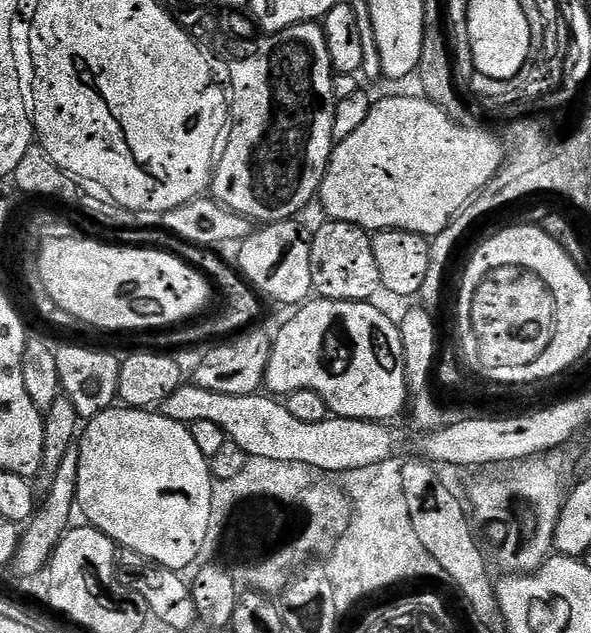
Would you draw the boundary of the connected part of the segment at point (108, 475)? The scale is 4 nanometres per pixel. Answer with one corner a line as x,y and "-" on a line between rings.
112,408
101,412
96,418
90,419
82,427
81,437
78,439
80,448
80,466
77,472
77,506
90,525
96,526
102,534
108,534
116,544
124,551
137,553
149,563
156,566
166,566
167,568
183,572
187,565
202,552
208,545
206,533
209,531
210,505
212,503
213,477
209,459
201,456
194,442
190,429
184,423
177,420
169,420
161,412
152,412
150,409
132,410
130,408

